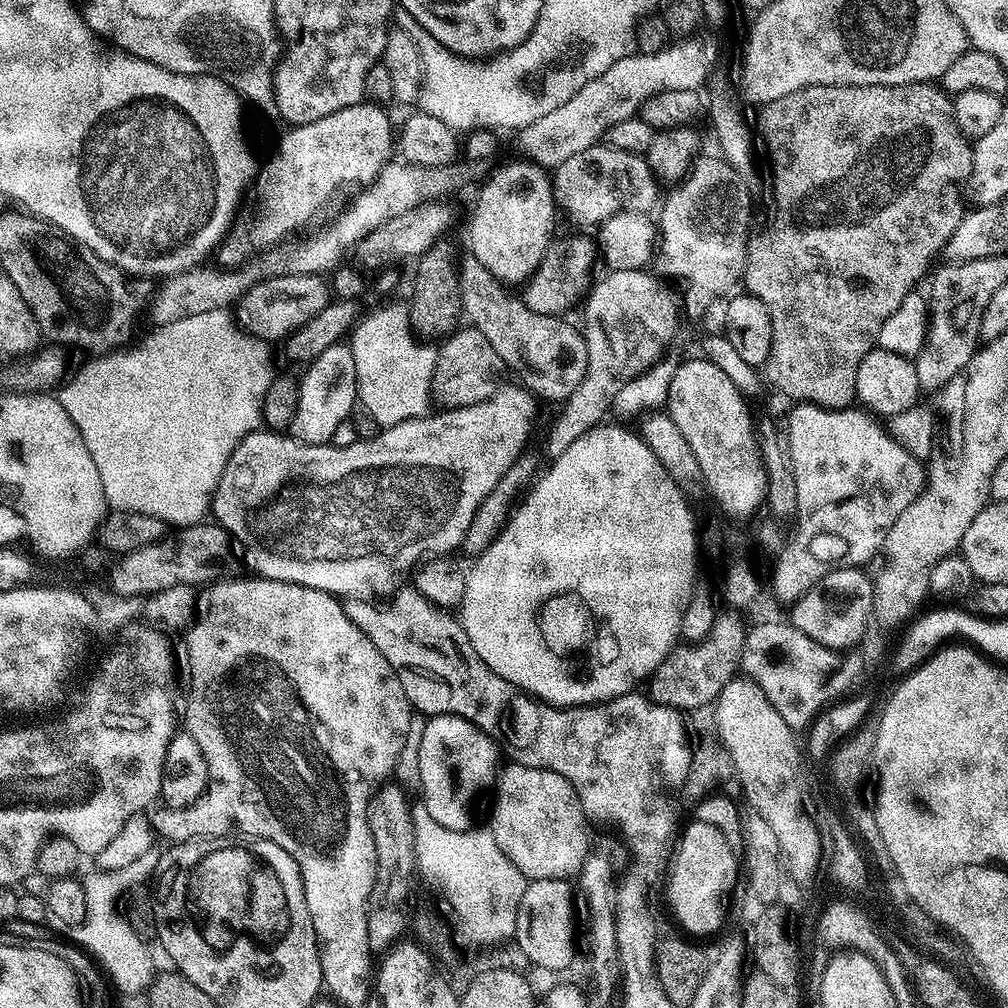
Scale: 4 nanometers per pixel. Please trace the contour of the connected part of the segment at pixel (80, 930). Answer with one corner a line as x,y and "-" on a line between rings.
153,846
122,869
93,870
94,872
82,880
86,896
86,914
84,921
75,925
75,943
95,959
103,975
110,981
111,987
116,987
128,996
136,996
139,992
141,995
142,985
145,983
144,971
147,970
148,964
140,959
147,954
149,945
142,938
138,938
134,930
130,930
130,922
122,915
121,909
120,912
116,909
116,903
119,900
121,903
128,889
136,884
144,884
147,876
149,879
155,873
161,855
161,849

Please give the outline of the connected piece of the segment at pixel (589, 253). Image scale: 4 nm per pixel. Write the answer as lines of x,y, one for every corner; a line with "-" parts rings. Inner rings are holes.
568,236
565,240
553,239
548,245
548,253
536,268
535,274
523,285
522,302
535,310
537,314
563,317
572,307
585,299
590,288
588,275
592,272
592,263
597,263
598,248
584,236

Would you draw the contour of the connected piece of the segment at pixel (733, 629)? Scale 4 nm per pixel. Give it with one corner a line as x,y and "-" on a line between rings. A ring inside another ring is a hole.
728,610
728,613
717,615
713,628
702,639
695,642
684,642
679,646
673,647
668,653
668,657
656,667
650,679
646,684
647,695
655,701
656,704
666,704
677,710
685,710
684,708
704,708
715,705
716,699
730,681
737,679
738,673
741,671
740,659
742,658
742,650
744,643
748,637
748,628
744,620
735,611

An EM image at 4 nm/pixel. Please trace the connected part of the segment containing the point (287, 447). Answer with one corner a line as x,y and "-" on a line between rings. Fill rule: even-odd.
516,382
511,383
497,387
494,395
474,406
436,410
427,416
389,424
369,440
356,439
350,446
342,446
341,448
331,443
299,444
297,440
292,439
291,435
271,430
251,432
242,438
242,442
236,447
234,454
230,454
230,458
226,462
226,470
222,470
222,478
218,482
216,493
212,496
211,515
214,517
215,523
225,528
229,537
239,547
240,544
244,547
244,558
249,566
256,571
253,573
257,577
265,580
281,580
287,584
310,586
323,592
330,592
337,598
391,597
394,592
392,583
396,580
396,572
406,571
412,563
415,565
417,561
429,554
452,554
455,548
457,551
463,545
464,531
470,526
472,516
486,498
486,494
490,494
490,490
494,490
494,486
498,486
498,478
502,478
502,474
506,474
506,470
510,470
510,466
514,466
518,456
522,455
529,447
528,439
531,438
532,427
536,424
538,400
527,388
-
340,536
356,536
356,544
336,544
339,542

